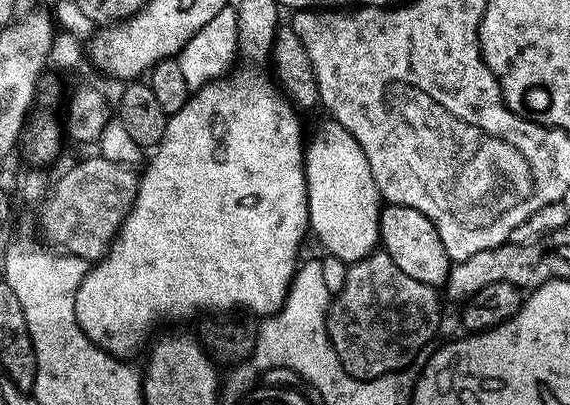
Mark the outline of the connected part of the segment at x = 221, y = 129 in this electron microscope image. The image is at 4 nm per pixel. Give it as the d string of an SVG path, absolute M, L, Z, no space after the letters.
M240 66L233 72L217 78L215 82L209 82L199 90L193 91L184 104L184 108L180 108L180 112L169 115L174 119L174 123L167 120L162 141L151 153L155 154L151 156L150 163L148 163L149 158L145 163L146 171L141 171L134 192L134 203L126 213L122 227L114 235L114 240L105 254L89 267L88 273L80 280L79 287L76 288L76 320L82 324L83 332L101 350L106 350L115 356L130 356L126 354L132 353L145 340L150 325L160 321L161 318L168 317L169 314L179 314L180 317L186 318L189 314L200 313L201 310L222 312L225 311L222 310L225 306L243 306L244 309L251 310L254 314L269 316L282 306L282 301L286 298L291 277L300 265L298 249L301 248L306 234L308 238L310 230L310 213L306 195L306 164L302 155L304 150L302 122L298 119L299 111L283 97L269 77L266 79L258 70L250 74L248 67Z

